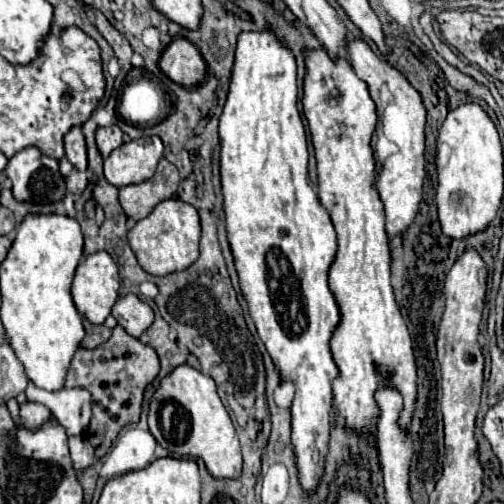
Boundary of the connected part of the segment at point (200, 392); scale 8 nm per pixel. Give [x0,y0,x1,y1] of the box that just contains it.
[149,366,241,478]

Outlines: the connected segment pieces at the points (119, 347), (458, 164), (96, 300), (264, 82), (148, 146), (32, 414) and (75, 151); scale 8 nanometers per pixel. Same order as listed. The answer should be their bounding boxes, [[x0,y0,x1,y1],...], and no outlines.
[[65,326,159,458],[437,104,503,240],[73,252,119,324],[219,32,341,492],[105,136,163,188],[21,402,51,432],[65,126,87,170]]

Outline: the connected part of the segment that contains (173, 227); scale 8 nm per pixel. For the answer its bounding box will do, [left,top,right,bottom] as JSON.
[127,198,199,276]

